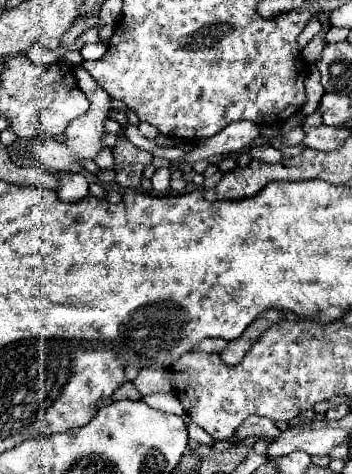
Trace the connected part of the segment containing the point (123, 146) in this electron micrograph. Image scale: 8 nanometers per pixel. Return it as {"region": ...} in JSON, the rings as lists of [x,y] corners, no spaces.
{"region":[[[117,110],[117,116],[111,116],[115,122],[119,122],[119,132],[117,132],[117,144],[111,148],[113,158],[115,158],[115,182],[125,186],[125,188],[139,188],[141,178],[143,178],[143,168],[151,162],[153,154],[149,156],[147,150],[137,148],[131,144],[125,136],[125,124],[127,124],[127,114],[123,110]]]}

